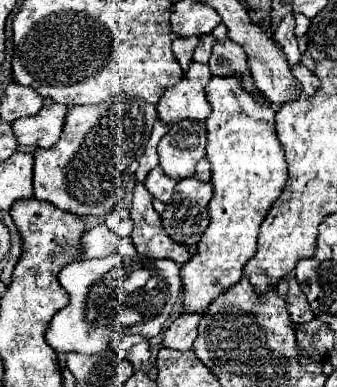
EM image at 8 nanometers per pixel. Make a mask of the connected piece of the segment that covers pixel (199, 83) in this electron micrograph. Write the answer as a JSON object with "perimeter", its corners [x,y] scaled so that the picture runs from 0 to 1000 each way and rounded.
{"perimeter":[[[567,160],[555,191],[472,253],[472,310],[484,320],[519,320],[537,310],[602,315],[626,289],[608,258],[608,222],[620,207],[620,171]]]}

